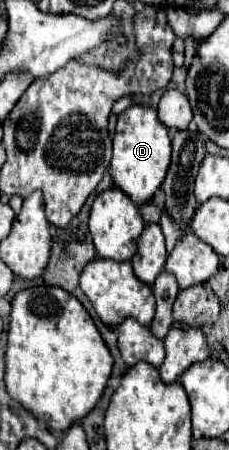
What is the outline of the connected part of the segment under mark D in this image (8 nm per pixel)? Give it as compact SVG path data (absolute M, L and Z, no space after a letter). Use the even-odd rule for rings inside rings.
M133 104L119 114L117 130L113 136L113 160L111 174L113 184L123 190L135 204L145 204L153 198L157 188L163 184L167 168L171 162L171 138L167 126L163 126L157 118L157 110Z

